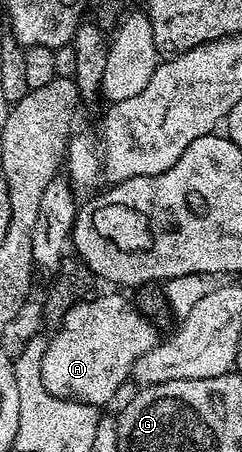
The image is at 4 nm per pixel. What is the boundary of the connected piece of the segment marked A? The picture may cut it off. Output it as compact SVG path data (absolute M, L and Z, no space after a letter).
M103 294L79 302L64 316L62 328L50 335L41 362L41 380L55 397L87 402L98 408L130 379L131 369L145 352L155 348L161 335L148 315L131 306L119 294Z

